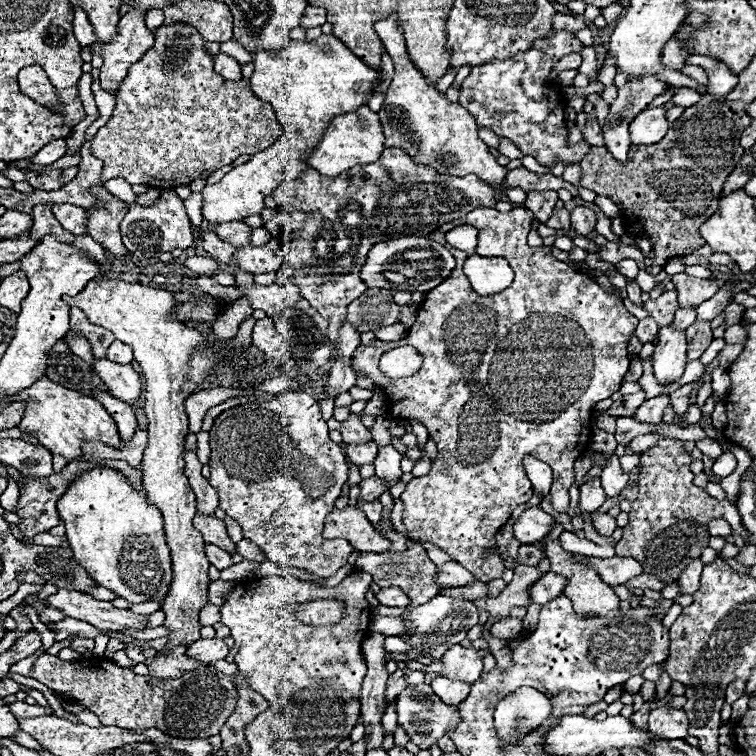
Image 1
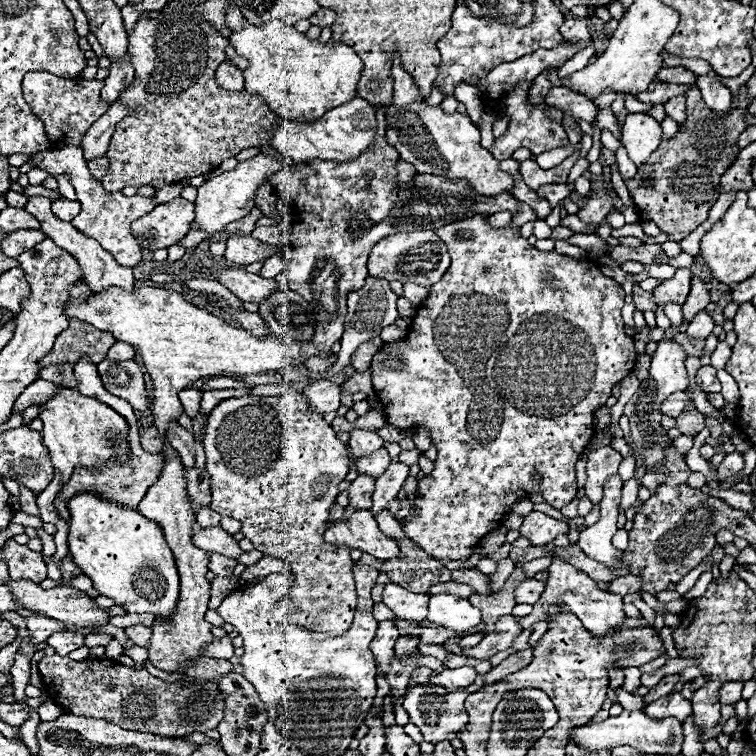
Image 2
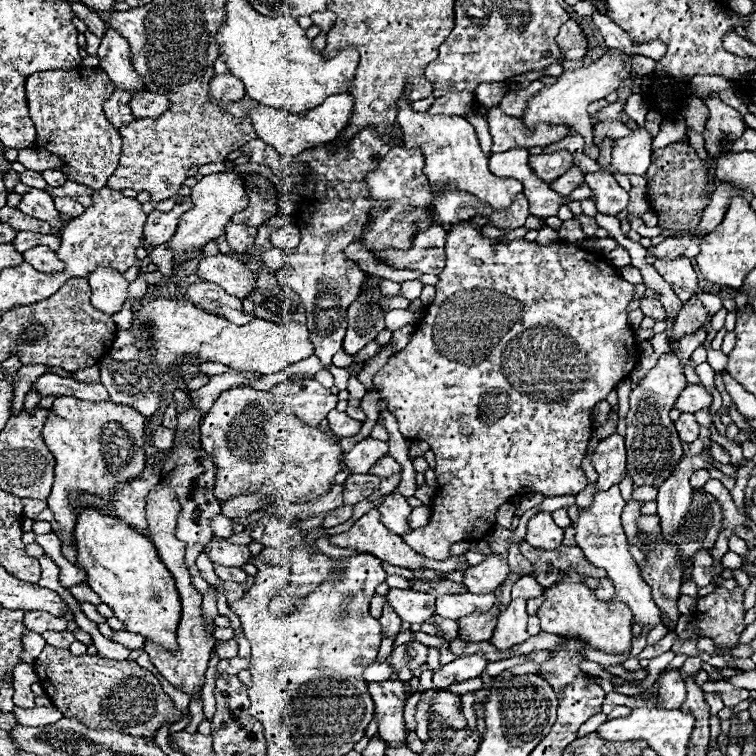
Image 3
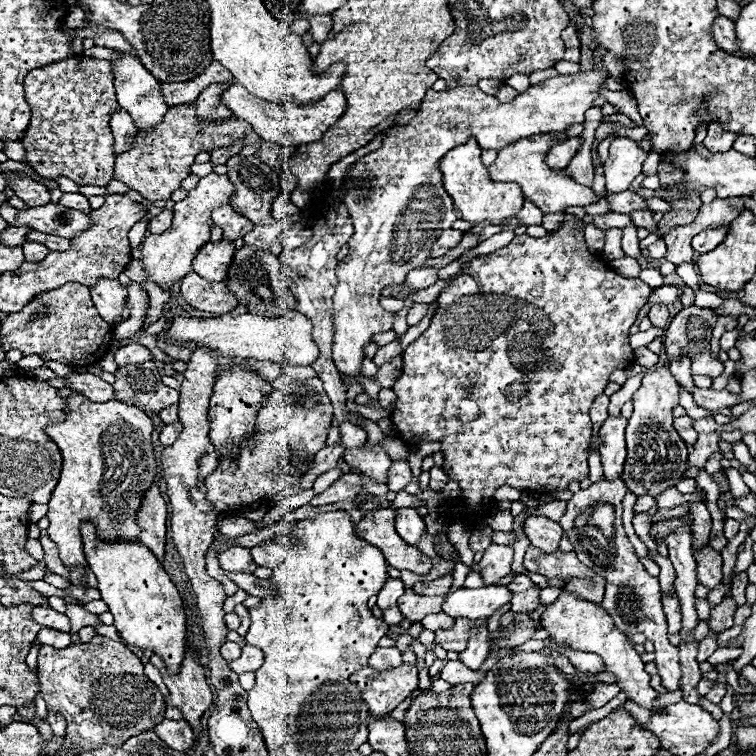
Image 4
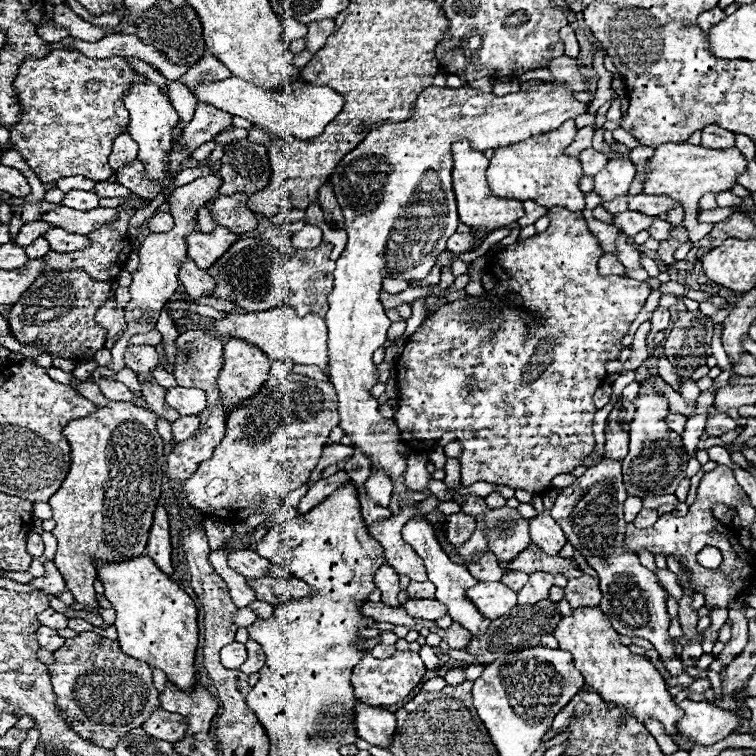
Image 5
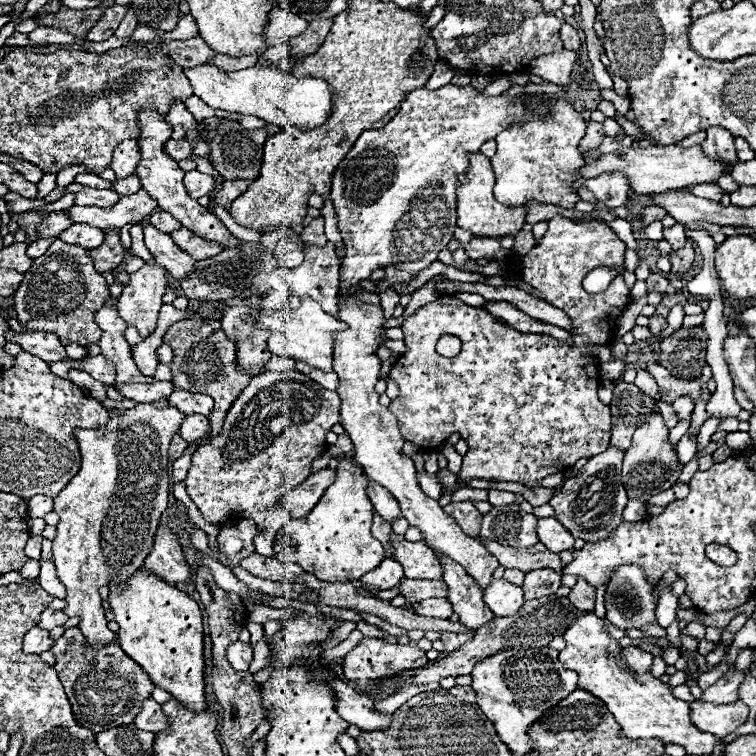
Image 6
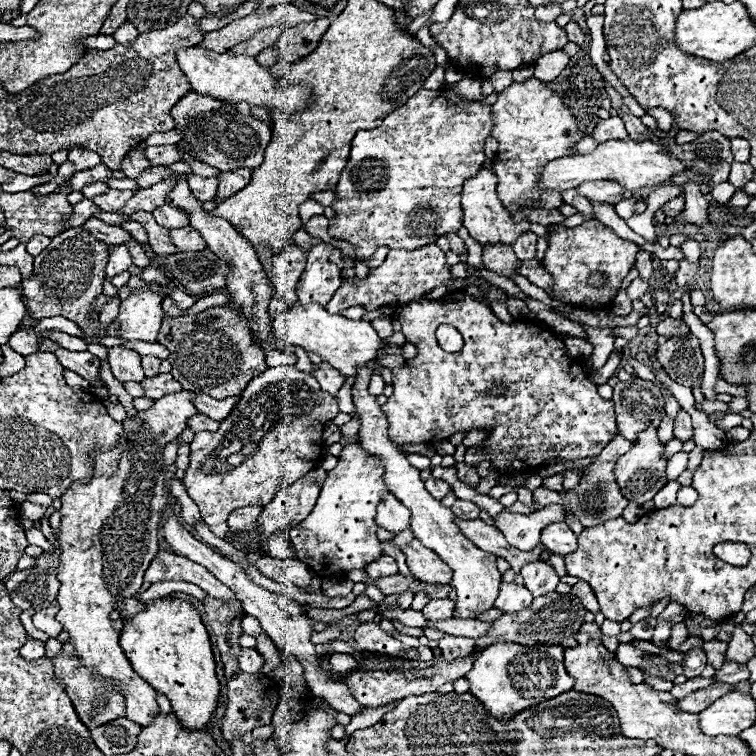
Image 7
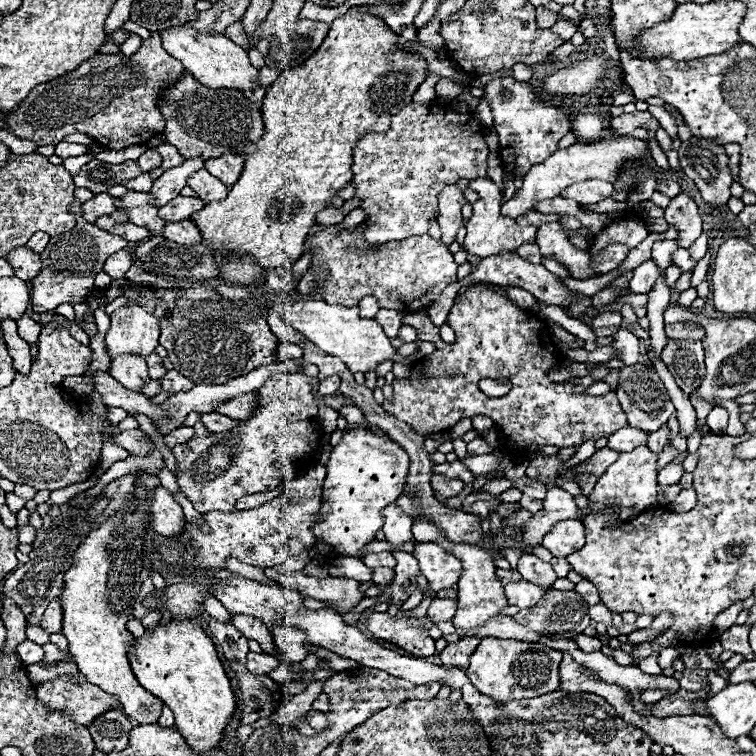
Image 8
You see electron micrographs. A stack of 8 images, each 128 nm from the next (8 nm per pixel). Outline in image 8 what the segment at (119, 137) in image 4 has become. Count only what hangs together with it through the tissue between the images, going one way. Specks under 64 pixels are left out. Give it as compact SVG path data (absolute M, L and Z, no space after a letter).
M90 160L76 176L74 182L80 188L88 188L94 194L106 192L108 188L122 184L124 180L132 180L132 176L140 176L142 170L134 160L124 164L106 164L100 160Z

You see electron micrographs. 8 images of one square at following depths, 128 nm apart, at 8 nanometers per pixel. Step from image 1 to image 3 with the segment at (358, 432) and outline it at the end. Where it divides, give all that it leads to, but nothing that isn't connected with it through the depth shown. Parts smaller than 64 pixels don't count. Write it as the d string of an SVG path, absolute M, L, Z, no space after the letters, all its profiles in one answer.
M372 436L358 442L348 454L344 454L344 464L350 468L352 474L366 474L368 468L380 460L380 456L388 454L388 442L376 440Z

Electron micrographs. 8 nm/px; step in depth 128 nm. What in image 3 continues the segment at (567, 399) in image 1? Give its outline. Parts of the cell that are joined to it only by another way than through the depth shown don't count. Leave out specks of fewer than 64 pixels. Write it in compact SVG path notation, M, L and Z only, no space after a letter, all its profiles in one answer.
M460 222L452 226L446 234L446 268L438 276L436 298L426 308L424 318L416 324L414 336L410 344L392 354L388 364L374 374L374 386L380 392L380 398L388 402L388 410L398 420L400 432L410 440L428 442L432 452L436 454L436 480L438 494L432 502L432 516L424 528L408 530L402 538L414 548L418 554L430 560L446 560L450 558L450 546L456 542L478 540L482 534L492 530L496 510L510 502L512 496L524 496L530 492L540 492L544 496L576 496L586 488L586 478L582 474L582 456L592 438L592 408L602 402L614 386L624 380L640 359L639 347L635 344L634 332L626 320L628 304L632 302L632 284L622 280L614 266L610 266L604 258L592 256L590 252L570 244L560 246L538 246L528 240L492 240L480 234L480 228L472 222Z

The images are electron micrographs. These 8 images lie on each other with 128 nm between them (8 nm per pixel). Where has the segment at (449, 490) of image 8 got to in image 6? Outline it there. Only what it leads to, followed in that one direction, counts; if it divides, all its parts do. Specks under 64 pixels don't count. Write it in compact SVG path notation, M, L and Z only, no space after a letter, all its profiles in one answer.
M422 472L422 474L418 474L416 478L418 478L418 484L420 484L420 488L422 488L422 492L424 492L426 496L430 496L430 498L434 498L434 500L440 498L440 488L442 488L442 486L440 486L436 474Z

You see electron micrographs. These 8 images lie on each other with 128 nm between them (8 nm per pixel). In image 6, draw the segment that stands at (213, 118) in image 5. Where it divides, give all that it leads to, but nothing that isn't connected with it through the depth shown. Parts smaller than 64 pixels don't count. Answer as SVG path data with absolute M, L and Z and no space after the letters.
M186 136L182 140L168 140L164 144L164 150L174 158L174 160L184 160L192 154L194 150L194 142L190 142Z

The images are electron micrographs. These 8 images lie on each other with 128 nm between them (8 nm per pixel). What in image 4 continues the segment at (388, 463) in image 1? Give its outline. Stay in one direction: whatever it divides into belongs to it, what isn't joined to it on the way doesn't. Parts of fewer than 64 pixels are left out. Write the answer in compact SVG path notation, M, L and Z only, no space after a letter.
M398 508L394 526L396 526L396 532L412 546L418 544L418 540L422 538L426 530L422 516L416 512L416 508Z

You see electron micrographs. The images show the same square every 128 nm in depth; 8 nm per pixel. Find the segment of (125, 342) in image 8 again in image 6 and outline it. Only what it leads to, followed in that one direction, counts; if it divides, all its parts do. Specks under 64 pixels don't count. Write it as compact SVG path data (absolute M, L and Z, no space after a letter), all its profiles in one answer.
M154 258L130 274L130 282L124 286L124 292L118 298L120 318L130 326L136 326L142 336L154 332L158 322L158 310L162 306L162 296L166 294L168 278L166 270L156 264Z

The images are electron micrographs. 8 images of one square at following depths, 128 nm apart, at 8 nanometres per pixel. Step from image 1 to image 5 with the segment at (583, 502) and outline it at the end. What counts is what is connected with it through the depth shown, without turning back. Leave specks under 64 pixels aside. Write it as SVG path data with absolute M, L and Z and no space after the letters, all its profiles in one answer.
M620 400L606 420L606 444L604 458L606 460L624 460L628 454L628 428L632 422L636 408L632 402Z

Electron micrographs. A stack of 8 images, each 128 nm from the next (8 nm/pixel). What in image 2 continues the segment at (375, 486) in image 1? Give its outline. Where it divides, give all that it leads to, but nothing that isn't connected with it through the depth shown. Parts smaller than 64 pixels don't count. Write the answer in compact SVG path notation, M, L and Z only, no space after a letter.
M360 474L350 486L350 506L356 510L370 510L372 508L372 492L374 492L374 478Z

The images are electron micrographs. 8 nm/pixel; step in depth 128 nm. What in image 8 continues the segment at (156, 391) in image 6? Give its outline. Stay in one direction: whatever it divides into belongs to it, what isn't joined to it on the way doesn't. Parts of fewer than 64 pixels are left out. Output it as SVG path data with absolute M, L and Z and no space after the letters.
M168 370L164 374L164 378L160 378L160 386L164 392L186 392L188 388L192 388L192 382L188 378L180 376L180 372Z

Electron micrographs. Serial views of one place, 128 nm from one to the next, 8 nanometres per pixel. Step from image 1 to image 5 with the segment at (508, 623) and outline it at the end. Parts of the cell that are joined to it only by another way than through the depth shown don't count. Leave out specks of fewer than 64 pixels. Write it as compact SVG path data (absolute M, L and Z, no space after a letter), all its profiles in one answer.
M598 606L574 608L570 616L562 616L554 628L554 636L558 640L558 648L572 654L576 668L582 672L588 686L592 686L604 700L620 704L632 712L640 722L646 718L656 718L664 724L666 734L678 742L684 750L692 748L692 742L680 740L676 734L676 720L680 718L680 708L672 702L672 696L666 690L666 682L654 664L638 654L632 654L628 646L620 642L620 634L610 626L608 618Z

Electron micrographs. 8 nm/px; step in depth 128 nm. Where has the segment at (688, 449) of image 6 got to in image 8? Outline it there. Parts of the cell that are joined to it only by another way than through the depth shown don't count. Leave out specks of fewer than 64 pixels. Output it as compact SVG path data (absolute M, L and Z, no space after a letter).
M672 462L672 464L668 464L666 468L662 468L662 470L658 472L658 484L660 484L660 486L678 484L680 478L682 478L682 474L684 474L682 462Z

